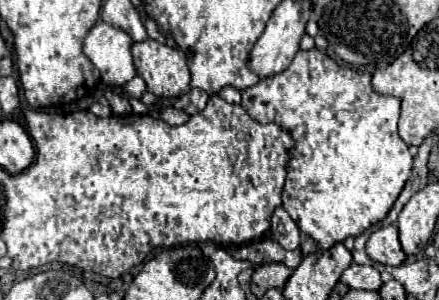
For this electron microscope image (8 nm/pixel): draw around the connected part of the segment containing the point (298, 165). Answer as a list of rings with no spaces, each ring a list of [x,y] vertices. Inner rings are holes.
[[[317,48],[309,52],[299,50],[287,70],[241,92],[241,106],[253,120],[261,124],[275,122],[295,138],[297,146],[283,188],[283,208],[299,226],[301,234],[313,238],[321,250],[329,250],[337,242],[343,242],[349,236],[359,236],[367,228],[379,224],[393,208],[413,168],[409,148],[397,134],[399,100],[393,96],[379,96],[371,88],[369,74],[349,70],[349,66],[345,66],[345,70],[341,68],[343,66]]]

